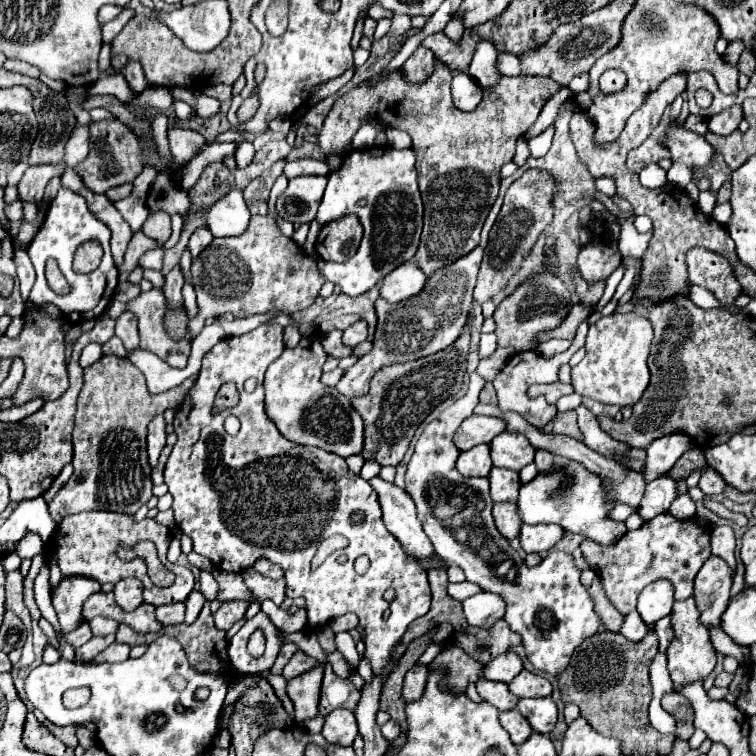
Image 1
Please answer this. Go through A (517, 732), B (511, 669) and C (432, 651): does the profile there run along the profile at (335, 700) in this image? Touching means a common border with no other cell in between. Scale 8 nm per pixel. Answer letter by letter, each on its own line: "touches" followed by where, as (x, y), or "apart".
A: apart
B: apart
C: apart

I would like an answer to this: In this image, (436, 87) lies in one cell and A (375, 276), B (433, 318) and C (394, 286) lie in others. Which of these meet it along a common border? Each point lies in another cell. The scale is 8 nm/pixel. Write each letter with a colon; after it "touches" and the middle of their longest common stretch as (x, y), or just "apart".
A: touches (421, 199)
B: touches (453, 262)
C: touches (420, 268)

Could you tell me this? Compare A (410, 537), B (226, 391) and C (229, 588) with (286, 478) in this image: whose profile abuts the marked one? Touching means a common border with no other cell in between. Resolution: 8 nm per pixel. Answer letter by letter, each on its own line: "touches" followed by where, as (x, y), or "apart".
A: touches (392, 533)
B: touches (226, 407)
C: touches (228, 570)

